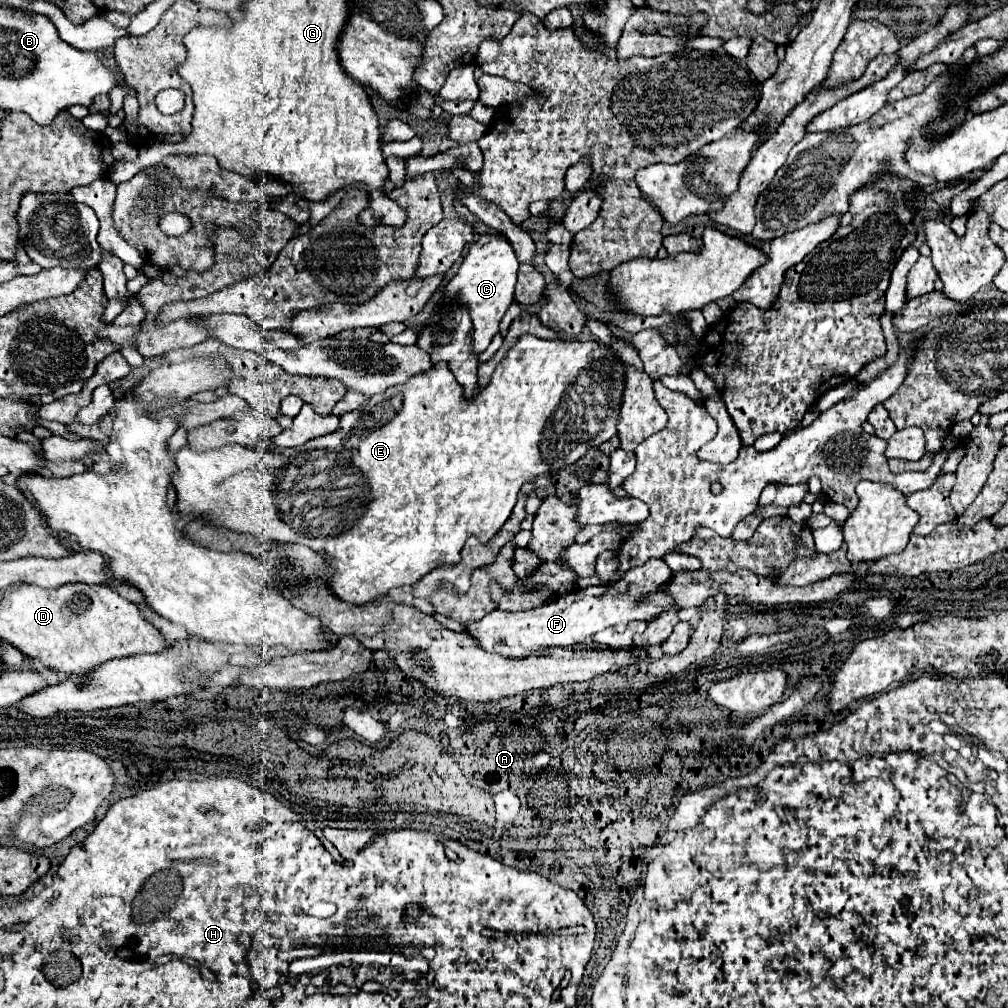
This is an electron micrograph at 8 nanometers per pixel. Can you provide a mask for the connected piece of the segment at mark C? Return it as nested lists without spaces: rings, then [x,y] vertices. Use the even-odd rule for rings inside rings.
[[[480,236],[472,242],[460,270],[442,290],[440,306],[466,306],[472,320],[472,352],[482,354],[494,334],[498,332],[500,320],[506,314],[514,298],[514,284],[518,272],[518,258],[504,236]]]

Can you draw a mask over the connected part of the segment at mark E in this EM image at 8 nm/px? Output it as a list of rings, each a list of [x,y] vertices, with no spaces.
[[[524,334],[516,346],[506,354],[506,358],[496,368],[490,384],[484,388],[484,392],[478,392],[472,400],[462,398],[462,386],[454,380],[452,372],[448,370],[448,364],[436,364],[428,372],[422,372],[420,376],[412,376],[404,386],[392,386],[384,396],[378,400],[378,396],[372,396],[360,410],[352,410],[340,416],[340,426],[336,432],[326,434],[322,438],[310,440],[304,446],[292,448],[292,450],[268,450],[260,454],[258,450],[244,448],[244,446],[222,446],[220,450],[208,450],[208,452],[196,452],[190,448],[182,448],[176,454],[176,464],[171,481],[176,490],[176,510],[180,516],[192,516],[192,518],[204,518],[214,526],[222,526],[240,534],[252,534],[262,542],[272,544],[274,548],[280,544],[304,544],[310,550],[318,552],[330,568],[334,568],[334,574],[328,582],[328,588],[332,594],[336,594],[340,600],[346,600],[350,604],[368,604],[378,600],[382,594],[388,594],[390,588],[396,586],[412,586],[422,576],[432,572],[434,568],[448,564],[454,566],[460,560],[460,550],[464,542],[470,536],[476,536],[482,544],[488,544],[488,540],[502,528],[502,524],[512,514],[512,508],[516,504],[516,496],[524,482],[536,480],[540,474],[558,472],[568,464],[574,464],[580,456],[588,452],[588,448],[600,446],[602,442],[610,440],[616,434],[616,424],[620,416],[620,404],[622,404],[622,390],[624,390],[624,372],[622,372],[622,360],[618,358],[616,350],[610,346],[598,346],[596,342],[562,342],[562,340],[542,340],[530,334]]]

